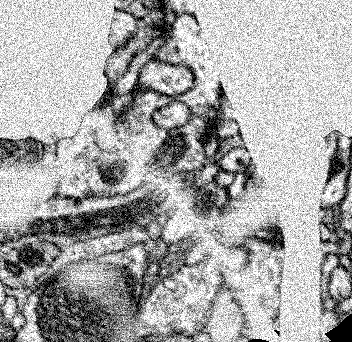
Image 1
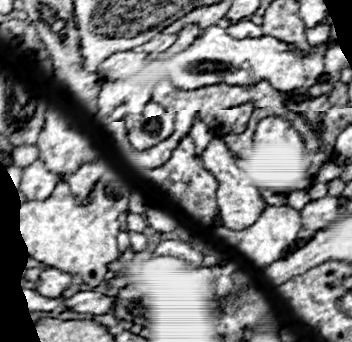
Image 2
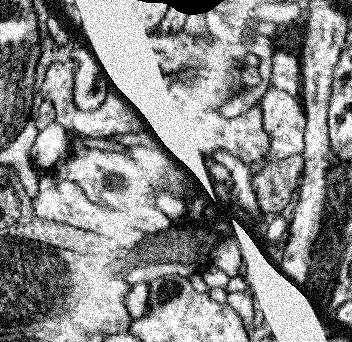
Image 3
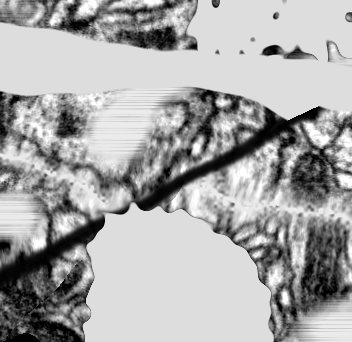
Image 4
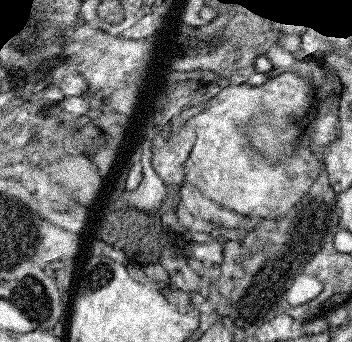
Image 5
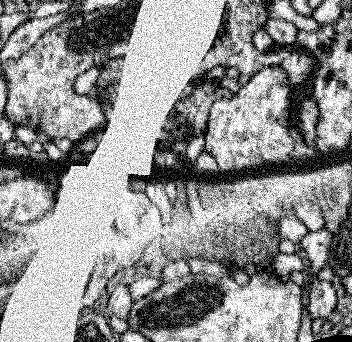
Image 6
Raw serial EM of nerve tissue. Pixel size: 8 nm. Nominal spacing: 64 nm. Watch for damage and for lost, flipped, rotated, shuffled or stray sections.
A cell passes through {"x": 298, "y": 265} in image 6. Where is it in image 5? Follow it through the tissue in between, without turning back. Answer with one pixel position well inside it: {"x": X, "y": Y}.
{"x": 184, "y": 278}

